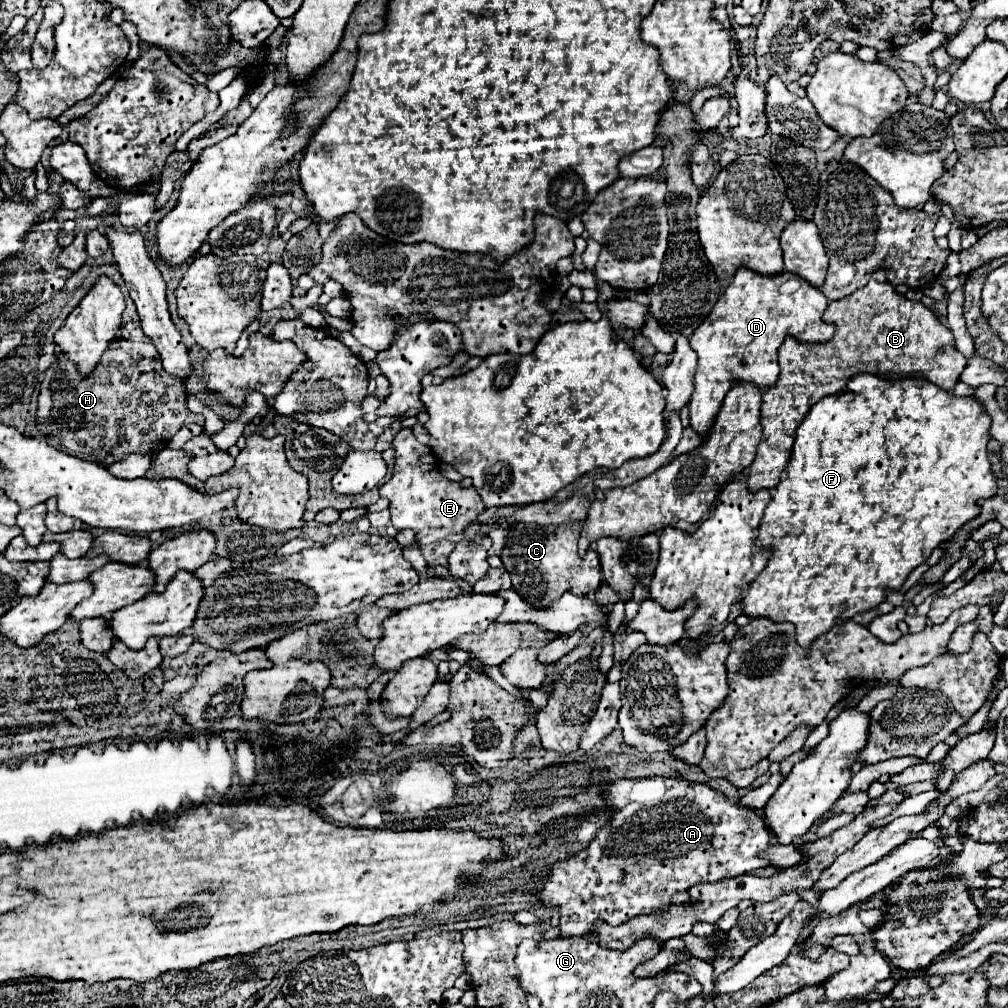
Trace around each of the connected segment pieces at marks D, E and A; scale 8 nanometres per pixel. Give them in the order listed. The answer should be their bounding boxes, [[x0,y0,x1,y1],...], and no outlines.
[[689,266,835,436],[379,428,485,544],[537,776,765,936]]

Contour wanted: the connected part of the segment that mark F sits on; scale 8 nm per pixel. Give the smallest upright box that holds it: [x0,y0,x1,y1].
[743,374,997,646]

